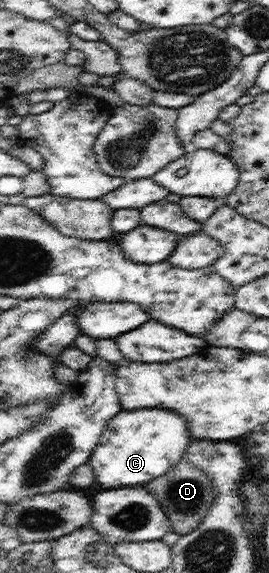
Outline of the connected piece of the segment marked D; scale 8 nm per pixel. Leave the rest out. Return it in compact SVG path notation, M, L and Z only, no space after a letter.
M187 457L172 469L170 474L154 479L145 486L162 502L166 513L171 517L174 531L182 536L198 530L203 525L217 500L215 479Z

